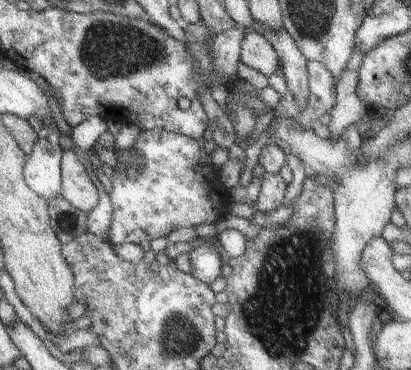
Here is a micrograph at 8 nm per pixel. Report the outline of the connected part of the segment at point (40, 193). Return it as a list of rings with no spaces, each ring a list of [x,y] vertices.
[[[50,129],[42,133],[22,166],[26,187],[44,201],[57,198],[61,188],[61,154],[59,133]]]

